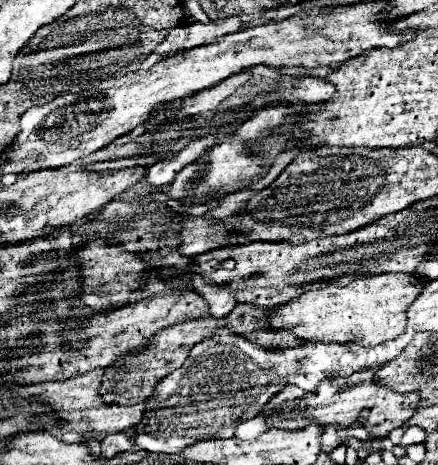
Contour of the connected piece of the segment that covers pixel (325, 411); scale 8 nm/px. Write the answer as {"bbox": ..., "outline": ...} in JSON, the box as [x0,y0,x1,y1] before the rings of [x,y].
{"bbox":[263,369,419,437],"outline":[[[361,369],[349,377],[329,377],[321,381],[315,393],[307,393],[295,385],[287,385],[281,393],[277,393],[263,409],[267,411],[269,427],[283,427],[283,429],[295,429],[303,427],[303,423],[309,423],[311,419],[319,419],[319,423],[329,425],[337,423],[341,427],[349,427],[355,423],[357,415],[361,411],[367,411],[365,427],[371,427],[373,437],[383,437],[391,429],[401,427],[405,421],[409,421],[419,407],[419,393],[397,393],[395,389],[377,383],[373,379],[373,369]]]}

